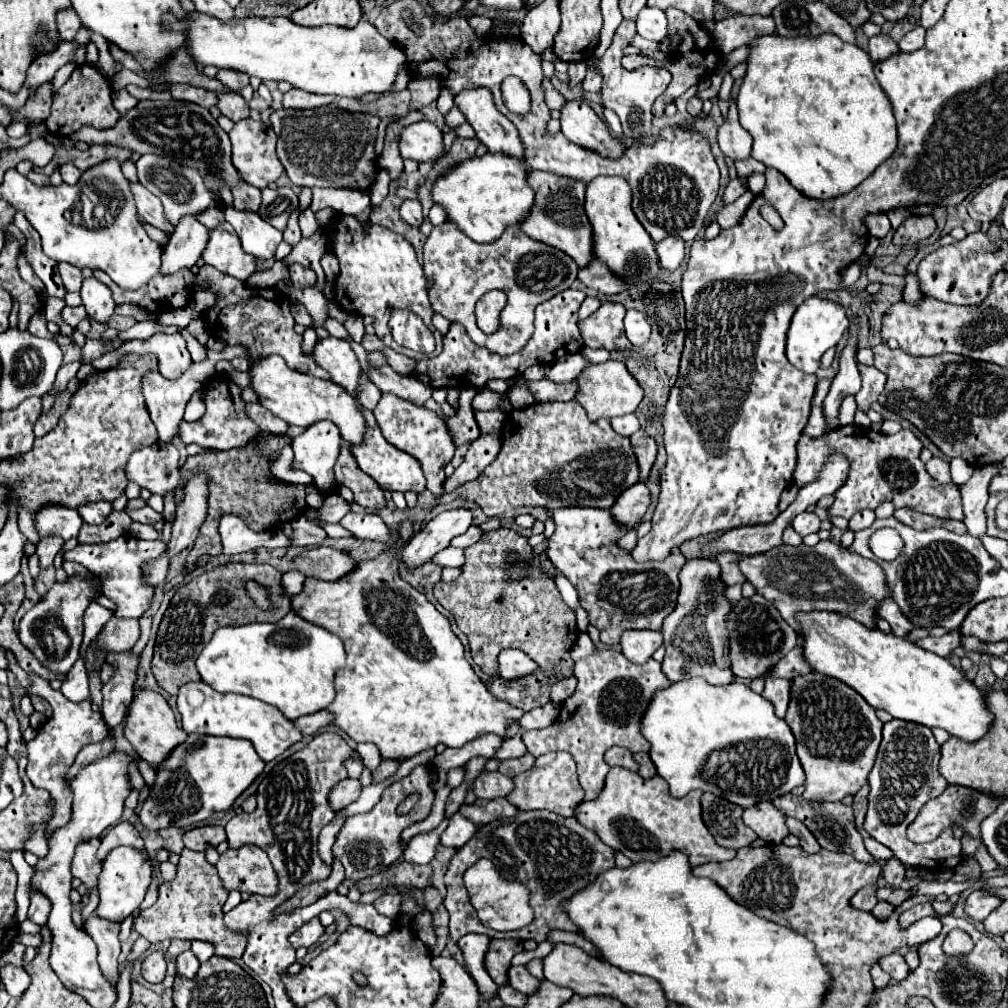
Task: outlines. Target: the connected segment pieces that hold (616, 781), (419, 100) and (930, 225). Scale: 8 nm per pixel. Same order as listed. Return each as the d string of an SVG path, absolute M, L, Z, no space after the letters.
M610 768L606 784L598 798L582 800L576 808L574 818L584 828L596 832L606 846L620 850L632 862L658 860L670 850L684 852L692 866L732 860L736 852L718 846L704 826L700 810L702 794L704 792L694 790L684 798L674 798L670 796L666 780L662 780L660 776L646 780L638 772L630 772L626 768Z
M410 80L408 90L412 92L412 110L420 110L438 98L438 82L436 80Z
M910 216L900 228L894 232L894 244L916 244L930 238L936 230L936 222L932 216Z

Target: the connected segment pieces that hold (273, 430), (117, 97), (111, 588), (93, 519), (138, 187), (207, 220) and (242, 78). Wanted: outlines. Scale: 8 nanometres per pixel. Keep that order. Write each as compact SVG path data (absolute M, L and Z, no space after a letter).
M246 402L246 414L250 416L250 420L254 420L258 424L258 428L262 428L262 432L268 432L268 434L286 434L288 424L284 420L280 420L278 416L274 416L270 410L262 408L262 404Z
M122 88L122 90L116 90L116 92L112 94L112 100L114 100L114 108L118 108L120 116L124 116L130 108L134 108L134 106L138 104L138 100L136 100L134 96L130 96L124 88Z
M120 536L118 540L106 542L106 544L78 544L76 548L67 551L64 554L64 560L82 564L84 568L88 568L90 572L98 574L98 576L106 576L106 580L102 580L102 588L104 588L104 596L108 596L118 608L116 614L120 618L140 618L148 608L150 608L150 600L154 594L152 586L144 586L142 578L140 578L140 568L146 560L156 558L164 552L166 544L162 540L142 540L136 536Z
M104 500L94 502L94 504L84 504L82 508L78 508L82 520L88 524L102 524L106 520L106 516L110 514L110 510L112 510L110 502L104 502Z
M130 182L130 190L134 192L134 202L136 202L138 216L144 222L148 222L148 224L152 224L160 230L166 230L166 232L174 230L172 224L166 224L162 204L152 192L146 192L146 188L142 188L142 184L138 184L138 182Z
M210 206L210 208L206 208L204 212L200 212L200 214L196 214L196 216L198 216L198 220L202 220L208 228L216 228L218 222L224 222L224 212L222 212L218 206Z
M220 70L216 78L232 92L240 92L250 82L250 78L244 72L236 72L236 70Z

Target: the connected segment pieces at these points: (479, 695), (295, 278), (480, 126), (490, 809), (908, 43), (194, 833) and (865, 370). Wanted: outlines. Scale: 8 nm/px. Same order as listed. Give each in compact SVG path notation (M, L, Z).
M382 554L374 560L360 560L352 572L334 582L308 577L302 592L288 596L288 600L292 612L340 636L344 642L348 654L346 666L336 672L336 698L326 710L334 714L334 724L354 742L376 744L382 758L406 760L436 744L458 748L484 732L504 736L506 722L520 720L524 714L522 709L496 700L488 692L468 664L464 646L452 632L450 620L440 614L424 594L400 580L398 562L390 554Z
M290 264L288 270L290 270L290 280L292 280L294 288L304 290L304 288L310 288L316 284L316 272L312 268L306 268L300 264Z
M472 88L460 92L454 102L466 116L468 124L474 128L476 138L488 148L488 152L506 152L506 156L516 156L528 168L518 130L506 116L496 110L488 88Z
M498 798L498 800L476 800L472 804L462 804L458 812L474 824L486 824L498 818L506 820L514 816L518 808L514 808L506 798Z
M916 26L912 32L908 32L900 42L898 42L898 48L902 52L912 52L912 50L918 50L924 46L924 34L926 30L922 26Z
M198 826L188 830L184 836L184 846L190 850L206 850L208 846L218 846L226 840L224 826Z
M858 364L858 370L862 376L862 388L860 388L860 394L856 394L856 404L858 404L858 410L868 412L872 402L876 402L876 398L882 394L886 376L880 370L864 364Z

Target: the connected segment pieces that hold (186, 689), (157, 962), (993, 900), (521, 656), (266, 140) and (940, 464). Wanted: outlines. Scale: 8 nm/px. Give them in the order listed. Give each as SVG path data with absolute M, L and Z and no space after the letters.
M188 682L178 692L178 710L182 714L182 728L184 732L196 732L196 734L210 734L210 736L234 736L234 738L246 738L256 748L258 756L264 762L274 760L278 754L282 754L288 746L298 742L302 734L294 728L292 722L288 722L282 712L266 702L260 702L256 698L240 696L240 694L220 694L212 690L206 682Z
M154 950L142 962L142 976L148 982L162 982L166 974L166 958L162 950Z
M974 890L966 902L964 902L964 912L972 918L972 920L984 920L1002 900L992 896L992 894L986 894L982 890Z
M504 650L500 652L498 662L500 662L500 676L504 680L518 680L538 670L538 664L530 656L526 656L522 650Z
M252 118L240 120L230 130L230 142L232 142L232 162L244 182L264 190L270 182L280 178L280 174L284 172L282 162L276 156L276 136L274 136L274 128L270 128L270 124L256 122Z
M930 458L926 462L926 470L938 482L952 482L952 478L950 478L950 466L942 458Z

